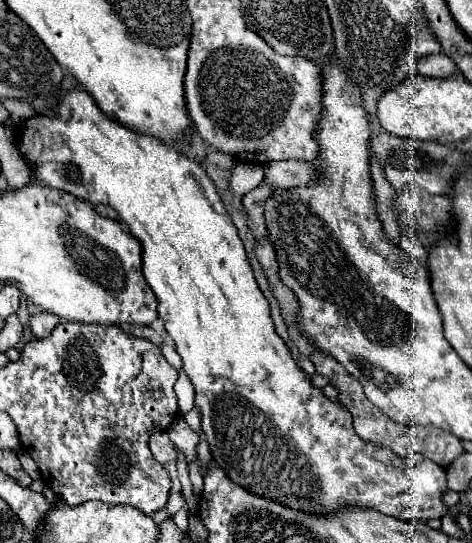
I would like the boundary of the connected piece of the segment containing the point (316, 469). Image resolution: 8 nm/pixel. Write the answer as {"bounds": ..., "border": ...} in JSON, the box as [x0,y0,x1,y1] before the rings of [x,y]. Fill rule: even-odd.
{"bounds":[18,89,446,521],"border":[[[70,89],[66,95],[46,95],[46,97],[32,97],[28,99],[28,103],[34,109],[34,115],[30,119],[26,119],[20,129],[18,129],[18,151],[20,157],[26,161],[26,165],[34,171],[36,175],[36,183],[38,185],[46,185],[52,189],[60,189],[66,191],[74,197],[80,197],[92,205],[110,205],[112,209],[116,209],[120,213],[120,217],[124,219],[124,223],[128,225],[130,233],[140,241],[142,245],[142,271],[144,271],[144,279],[150,285],[150,289],[154,291],[156,299],[158,299],[158,315],[166,325],[168,335],[174,339],[176,343],[176,351],[182,357],[182,367],[188,373],[194,389],[196,389],[196,405],[200,409],[202,415],[202,429],[206,435],[206,441],[210,443],[212,449],[212,459],[218,463],[218,467],[222,467],[226,471],[226,475],[240,487],[244,487],[250,493],[256,493],[260,497],[268,497],[272,501],[284,503],[292,509],[298,511],[306,511],[306,513],[330,513],[342,505],[360,505],[360,507],[370,507],[376,509],[384,515],[394,515],[398,519],[408,519],[408,521],[426,521],[426,519],[440,519],[446,513],[446,505],[442,503],[442,493],[446,491],[446,481],[444,481],[444,469],[438,467],[436,463],[432,463],[430,459],[426,459],[419,453],[412,454],[404,459],[398,459],[390,449],[374,445],[374,443],[366,443],[364,439],[360,439],[352,427],[350,415],[348,411],[340,405],[340,403],[332,403],[328,397],[324,397],[322,389],[312,387],[310,377],[296,365],[296,361],[290,357],[288,347],[284,345],[284,341],[276,335],[272,319],[270,319],[270,307],[268,301],[264,299],[262,291],[256,285],[256,279],[252,275],[252,267],[246,259],[246,251],[242,247],[242,241],[236,233],[236,227],[226,211],[226,207],[222,205],[216,187],[212,183],[212,179],[208,177],[208,173],[202,169],[200,163],[196,163],[194,159],[186,157],[184,153],[178,153],[172,145],[166,145],[164,141],[152,137],[152,135],[144,135],[138,133],[126,125],[122,125],[120,121],[114,121],[110,117],[106,117],[98,105],[94,103],[94,99],[88,95],[88,91],[82,89]],[[54,105],[54,115],[48,115],[48,109]]]}

